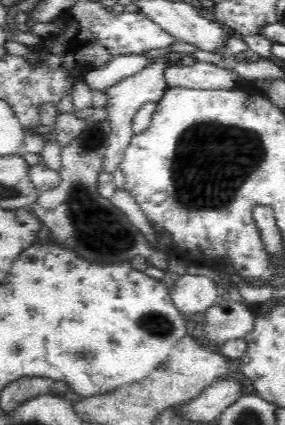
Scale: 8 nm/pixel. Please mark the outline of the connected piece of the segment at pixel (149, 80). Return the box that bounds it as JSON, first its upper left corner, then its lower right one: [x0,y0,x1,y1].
[102,57,170,177]

